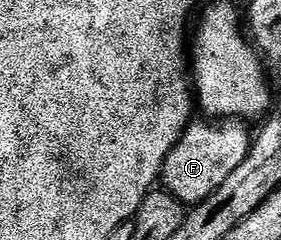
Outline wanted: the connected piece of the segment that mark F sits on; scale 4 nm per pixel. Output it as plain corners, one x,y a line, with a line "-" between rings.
194,119
183,131
179,143
167,155
161,168
160,184
165,192
175,195
186,207
203,203
247,159
251,144
250,126
240,119

